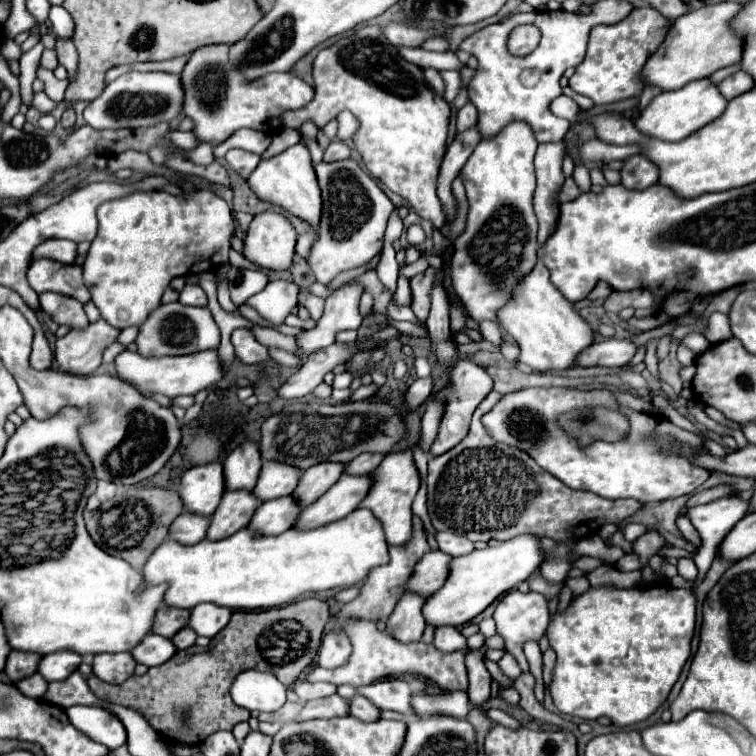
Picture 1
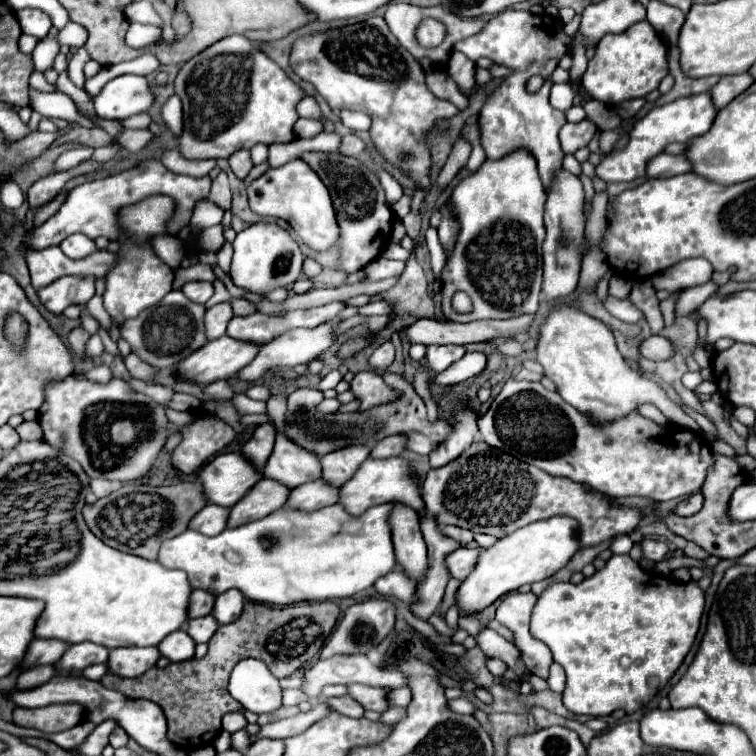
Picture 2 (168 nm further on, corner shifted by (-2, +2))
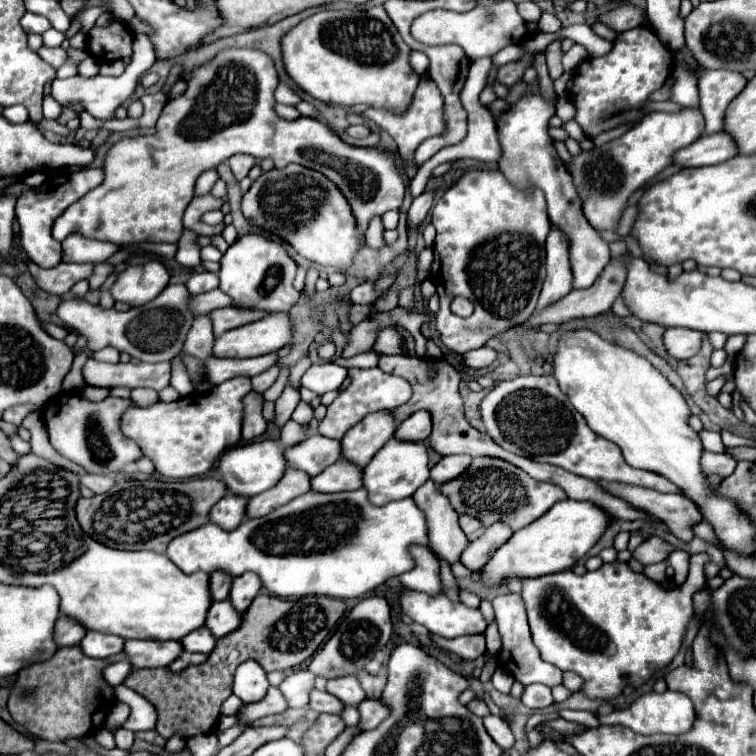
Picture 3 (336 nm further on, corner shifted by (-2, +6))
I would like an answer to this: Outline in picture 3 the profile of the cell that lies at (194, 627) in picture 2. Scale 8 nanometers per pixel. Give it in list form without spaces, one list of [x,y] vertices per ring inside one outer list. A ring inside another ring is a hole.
[[[228,600],[214,602],[206,612],[204,626],[212,630],[214,638],[220,638],[222,634],[230,634],[236,628],[236,624],[240,624],[240,614],[232,610],[232,604]]]

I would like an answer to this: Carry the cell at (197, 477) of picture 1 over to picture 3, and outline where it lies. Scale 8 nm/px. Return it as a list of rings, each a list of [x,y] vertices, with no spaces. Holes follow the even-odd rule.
[[[262,440],[262,442],[246,442],[242,446],[234,446],[230,450],[226,450],[216,464],[222,482],[226,484],[228,492],[236,494],[236,496],[244,496],[244,498],[252,498],[268,488],[272,488],[284,474],[286,470],[286,462],[282,456],[282,448],[274,442],[274,440]]]

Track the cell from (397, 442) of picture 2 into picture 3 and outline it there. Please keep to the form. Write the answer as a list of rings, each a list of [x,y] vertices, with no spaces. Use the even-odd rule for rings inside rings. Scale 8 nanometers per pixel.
[[[416,412],[404,422],[398,424],[394,438],[402,442],[424,442],[428,438],[428,432],[432,430],[432,422],[428,418],[428,412]]]

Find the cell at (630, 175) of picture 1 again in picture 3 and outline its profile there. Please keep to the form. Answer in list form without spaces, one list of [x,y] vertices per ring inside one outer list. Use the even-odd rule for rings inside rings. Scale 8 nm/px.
[[[720,132],[698,138],[690,146],[678,150],[672,160],[676,166],[710,166],[730,160],[732,156],[736,156],[736,152],[738,150],[730,140],[730,136],[726,132]]]

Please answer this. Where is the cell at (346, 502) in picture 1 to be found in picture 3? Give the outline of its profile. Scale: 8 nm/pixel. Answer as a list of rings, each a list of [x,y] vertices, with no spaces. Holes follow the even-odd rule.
[[[394,438],[388,440],[386,446],[382,446],[374,454],[374,458],[364,468],[364,474],[362,474],[364,488],[368,490],[368,500],[376,506],[388,504],[392,500],[410,498],[428,478],[430,478],[430,468],[428,468],[426,446],[420,442],[400,442]]]

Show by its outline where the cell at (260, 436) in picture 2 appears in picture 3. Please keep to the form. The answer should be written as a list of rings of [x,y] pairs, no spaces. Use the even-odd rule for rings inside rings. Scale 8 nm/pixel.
[[[286,386],[284,392],[280,394],[280,398],[276,400],[276,410],[274,410],[274,420],[272,420],[278,428],[282,428],[290,420],[298,400],[300,400],[298,390],[294,390],[292,386]]]

